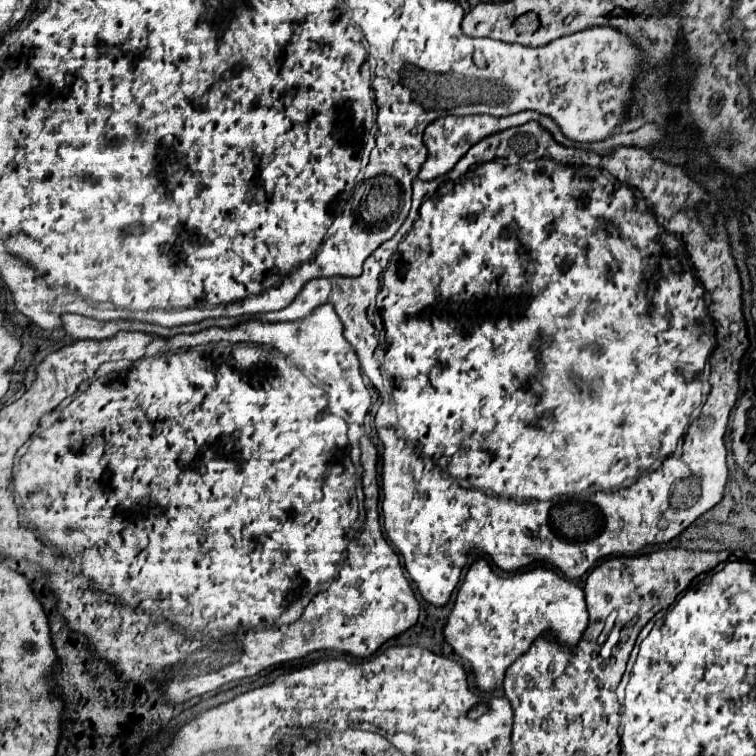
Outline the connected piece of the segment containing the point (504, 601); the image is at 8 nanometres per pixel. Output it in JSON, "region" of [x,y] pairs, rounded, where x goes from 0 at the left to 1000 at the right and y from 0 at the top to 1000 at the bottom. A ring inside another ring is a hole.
{"region":[[[640,738],[624,743],[616,765],[603,786],[603,799],[587,828],[587,847],[601,862],[624,878],[627,905],[635,915],[648,918],[664,907],[669,884],[701,852],[720,839],[730,836],[733,844],[749,857],[759,860],[778,828],[778,810],[772,799],[772,780],[741,762],[741,757],[706,749],[672,762],[656,759]]]}

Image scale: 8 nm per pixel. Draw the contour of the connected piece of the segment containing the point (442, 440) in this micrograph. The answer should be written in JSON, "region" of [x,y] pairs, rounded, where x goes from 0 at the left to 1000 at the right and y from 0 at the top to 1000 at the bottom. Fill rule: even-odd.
{"region":[[[698,161],[698,164],[696,164],[696,167],[690,167],[690,169],[693,169],[693,172],[690,172],[690,175],[698,175],[698,177],[709,177],[709,180],[706,180],[706,183],[709,183],[709,185],[712,185],[712,193],[714,193],[714,196],[712,196],[712,198],[714,198],[714,201],[717,201],[717,204],[720,204],[720,206],[722,206],[722,209],[730,209],[730,212],[735,212],[735,214],[741,214],[741,217],[735,217],[735,214],[730,214],[730,212],[706,212],[706,214],[696,214],[696,212],[690,212],[690,214],[685,214],[685,217],[664,217],[664,214],[659,214],[659,212],[648,212],[648,214],[640,214],[640,217],[632,217],[632,220],[627,220],[627,222],[622,222],[622,225],[619,225],[619,228],[616,228],[616,230],[614,230],[614,233],[608,233],[608,235],[606,235],[606,238],[603,238],[603,241],[587,241],[587,243],[582,243],[582,238],[579,238],[579,235],[577,235],[577,238],[569,238],[569,239],[561,239],[561,238],[556,238],[556,235],[550,235],[550,238],[548,238],[548,239],[546,239],[546,243],[545,243],[545,246],[579,246],[579,251],[577,251],[577,254],[574,254],[574,259],[571,259],[571,262],[567,262],[567,261],[569,261],[569,259],[566,259],[566,265],[563,265],[563,267],[561,267],[561,270],[558,270],[558,269],[560,269],[560,266],[561,266],[561,265],[556,265],[556,272],[553,272],[553,275],[550,275],[550,278],[553,278],[553,291],[550,291],[550,294],[548,294],[548,299],[545,299],[545,304],[542,304],[542,307],[540,307],[540,310],[537,310],[537,315],[534,315],[534,317],[532,317],[532,312],[521,312],[521,317],[513,317],[513,320],[511,320],[511,323],[503,323],[503,325],[500,325],[500,328],[497,328],[497,331],[495,331],[495,333],[492,333],[492,339],[489,339],[489,341],[484,341],[484,349],[481,349],[481,360],[479,360],[479,362],[476,362],[476,365],[474,365],[474,368],[452,368],[452,365],[450,365],[450,368],[418,368],[418,370],[410,370],[410,373],[407,373],[407,376],[402,376],[402,381],[399,381],[399,384],[397,384],[397,389],[394,389],[394,392],[392,392],[392,394],[389,394],[389,397],[386,397],[386,402],[384,402],[384,405],[378,405],[378,407],[373,407],[373,410],[365,410],[365,413],[354,413],[354,415],[341,415],[341,418],[336,418],[336,421],[344,421],[344,423],[352,423],[352,426],[373,426],[373,423],[394,423],[394,421],[402,421],[402,418],[407,418],[407,415],[410,415],[410,413],[413,413],[413,410],[415,410],[415,407],[418,407],[418,405],[423,405],[423,402],[429,402],[429,399],[439,399],[439,402],[442,402],[442,407],[444,407],[444,415],[447,415],[447,418],[450,418],[450,423],[452,423],[452,429],[455,429],[455,447],[458,447],[458,450],[460,450],[460,452],[463,452],[463,455],[466,455],[466,458],[468,458],[468,463],[471,463],[471,466],[474,466],[474,474],[476,474],[476,481],[479,481],[479,489],[481,489],[481,492],[489,492],[489,497],[492,497],[492,492],[503,492],[503,491],[504,491],[504,496],[505,496],[505,508],[507,508],[507,512],[505,512],[505,511],[503,511],[503,495],[500,495],[500,503],[495,503],[495,500],[492,500],[492,505],[497,505],[497,511],[500,511],[500,513],[504,513],[504,515],[503,515],[503,516],[500,516],[500,517],[501,517],[501,521],[503,521],[503,524],[504,524],[504,528],[505,528],[505,529],[507,529],[507,530],[505,530],[505,534],[504,534],[504,536],[503,536],[503,538],[501,538],[501,541],[500,541],[500,544],[499,544],[499,548],[497,548],[497,550],[496,550],[496,558],[497,558],[497,569],[500,569],[500,579],[503,579],[503,585],[505,585],[505,590],[508,590],[508,598],[505,598],[505,648],[508,648],[508,661],[505,661],[505,680],[508,680],[508,701],[511,701],[511,706],[513,706],[513,712],[516,712],[516,717],[519,717],[519,722],[521,722],[521,725],[524,725],[524,728],[526,728],[526,730],[529,730],[529,733],[532,733],[532,738],[534,738],[534,746],[537,746],[537,754],[540,754],[540,759],[542,759],[542,765],[545,765],[545,767],[548,767],[548,770],[550,770],[550,775],[553,775],[553,780],[556,780],[556,786],[558,786],[558,791],[561,791],[561,794],[566,794],[566,796],[569,796],[569,799],[574,799],[574,802],[587,802],[587,799],[590,799],[590,796],[593,796],[593,791],[595,791],[595,786],[598,786],[598,780],[601,780],[601,778],[603,778],[603,772],[606,772],[606,767],[608,767],[608,754],[611,754],[611,751],[614,751],[614,746],[616,746],[616,733],[619,733],[619,730],[622,730],[622,728],[624,728],[624,725],[632,725],[632,728],[635,728],[635,730],[638,730],[638,733],[646,733],[646,735],[648,735],[648,738],[651,738],[651,741],[653,741],[653,746],[656,746],[656,749],[659,749],[659,751],[664,751],[664,754],[672,754],[672,757],[675,757],[675,754],[685,754],[685,751],[690,751],[690,749],[696,749],[696,746],[701,746],[701,743],[706,743],[706,741],[709,741],[709,738],[712,738],[712,741],[722,741],[722,743],[728,743],[728,746],[733,746],[733,749],[735,749],[735,751],[741,751],[741,754],[743,754],[743,757],[746,757],[746,759],[749,759],[749,762],[754,762],[754,765],[762,765],[762,762],[770,762],[770,759],[772,759],[772,757],[775,757],[775,754],[780,754],[780,751],[783,751],[783,749],[786,749],[786,746],[788,746],[788,743],[794,743],[794,741],[799,741],[799,738],[804,738],[804,735],[828,735],[828,733],[841,733],[841,730],[844,730],[844,728],[847,728],[847,725],[852,725],[852,722],[854,722],[854,720],[876,720],[876,717],[886,717],[886,714],[889,714],[889,712],[894,712],[894,709],[897,709],[897,706],[899,706],[899,704],[902,704],[902,701],[905,701],[905,698],[910,698],[910,696],[913,696],[913,693],[915,693],[915,690],[918,690],[918,688],[921,688],[921,685],[923,685],[923,683],[929,683],[929,680],[931,680],[931,677],[934,677],[934,675],[939,675],[939,672],[942,672],[942,669],[947,669],[947,667],[950,667],[950,664],[952,664],[952,661],[955,661],[955,656],[958,656],[958,646],[960,646],[960,635],[963,635],[963,616],[960,616],[960,603],[958,603],[958,601],[960,601],[960,587],[958,587],[958,571],[960,571],[960,563],[963,563],[963,550],[966,550],[966,542],[968,542],[968,540],[971,540],[971,534],[974,534],[974,529],[976,529],[976,492],[979,492],[979,474],[981,474],[981,471],[984,471],[984,466],[987,466],[987,460],[989,460],[989,458],[992,458],[992,452],[989,452],[989,439],[987,439],[987,431],[984,431],[984,429],[987,429],[987,423],[984,423],[984,415],[981,415],[981,376],[979,376],[979,362],[976,362],[976,354],[974,354],[974,347],[971,347],[971,339],[968,339],[968,331],[966,331],[966,320],[963,320],[963,317],[966,317],[966,315],[963,315],[963,310],[960,310],[960,302],[958,302],[958,296],[955,296],[955,278],[952,278],[952,272],[950,272],[950,270],[947,270],[947,267],[944,267],[944,265],[942,265],[942,262],[939,262],[939,267],[937,267],[937,270],[934,270],[934,283],[929,283],[929,294],[923,294],[923,288],[921,288],[921,280],[918,280],[918,267],[915,267],[915,265],[913,265],[913,259],[937,259],[937,254],[934,254],[934,251],[931,251],[931,249],[929,249],[929,246],[923,246],[923,243],[921,243],[921,241],[918,241],[918,238],[915,238],[915,235],[913,235],[913,233],[910,233],[910,230],[907,230],[907,225],[905,225],[905,222],[899,222],[899,220],[892,220],[892,217],[884,217],[884,214],[878,214],[878,212],[870,212],[870,209],[862,209],[862,206],[860,206],[860,201],[857,201],[857,198],[852,198],[852,196],[839,196],[839,193],[836,193],[836,196],[817,196],[817,198],[815,198],[815,201],[810,201],[810,204],[807,204],[807,206],[804,206],[804,204],[802,204],[802,206],[794,206],[794,204],[788,204],[788,201],[775,201],[775,198],[765,198],[765,196],[749,196],[749,193],[741,193],[741,190],[738,190],[738,188],[735,188],[735,185],[733,185],[733,183],[730,183],[730,177],[728,177],[728,175],[722,175],[722,172],[720,172],[720,169],[717,169],[717,167],[714,167],[714,164],[712,164],[712,161]],[[783,220],[794,220],[794,222],[802,222],[802,225],[804,225],[804,228],[810,228],[810,230],[812,230],[812,233],[815,233],[815,235],[817,235],[817,238],[820,238],[820,241],[825,241],[825,243],[831,243],[831,246],[825,246],[825,243],[817,243],[817,241],[812,241],[812,238],[807,238],[807,235],[802,235],[802,233],[799,233],[799,230],[796,230],[796,225],[794,225],[794,222],[783,222]],[[839,249],[841,249],[841,251],[847,251],[847,254],[849,254],[849,257],[852,257],[852,262],[854,262],[854,265],[860,265],[860,267],[862,267],[862,275],[865,275],[865,280],[862,280],[862,278],[860,278],[860,272],[857,272],[857,270],[854,270],[854,265],[852,265],[852,262],[847,262],[847,259],[844,259],[844,257],[841,257],[841,251],[839,251]],[[712,312],[717,312],[717,317],[728,317],[728,325],[725,325],[725,328],[712,328],[712,323],[706,323],[706,317],[712,317]],[[931,381],[934,381],[934,384],[937,384],[937,386],[942,386],[942,389],[944,389],[944,386],[947,386],[947,384],[950,384],[950,394],[942,394],[942,402],[939,402],[939,413],[937,413],[937,402],[934,402],[934,384],[931,384]],[[496,397],[497,397],[497,405],[495,405],[495,410],[497,410],[497,413],[500,413],[500,418],[503,418],[503,429],[497,429],[497,444],[500,444],[500,450],[497,450],[497,447],[495,447],[495,433],[493,433],[493,430],[492,430],[492,427],[491,427],[491,425],[489,425],[489,423],[487,423],[487,421],[484,421],[484,407],[487,407],[487,405],[489,405],[489,403],[491,403],[491,402],[495,402],[495,399],[496,399]],[[939,415],[942,415],[942,418],[944,418],[944,423],[947,423],[947,426],[950,426],[950,431],[955,431],[955,429],[958,429],[958,437],[950,437],[950,460],[947,460],[947,463],[944,463],[944,468],[942,468],[942,476],[939,476],[939,481],[942,481],[942,495],[939,495],[939,508],[942,508],[942,516],[939,516],[939,521],[937,521],[937,529],[934,529],[934,534],[931,534],[931,537],[929,537],[929,545],[926,545],[926,550],[923,550],[923,553],[921,553],[921,556],[918,556],[918,558],[915,558],[915,548],[918,548],[918,542],[921,542],[921,540],[923,540],[923,537],[926,537],[926,534],[929,534],[929,516],[931,516],[931,503],[929,503],[929,497],[931,497],[931,489],[934,489],[934,481],[937,481],[937,474],[939,474],[939,466],[942,466],[942,460],[944,460],[944,431],[942,431],[942,429],[944,429],[944,423],[942,423],[942,418],[939,418]],[[627,563],[632,563],[632,566],[638,566],[638,569],[635,569],[635,571],[630,571],[630,569],[627,569],[627,571],[614,571],[614,566],[627,566]],[[902,579],[905,579],[905,587],[902,587],[902,606],[899,606],[899,611],[884,611],[884,608],[881,608],[881,606],[884,606],[884,603],[886,603],[886,601],[889,601],[889,598],[892,598],[892,595],[894,595],[894,590],[897,590],[897,585],[899,585],[899,582],[902,582]],[[595,630],[601,630],[601,632],[603,632],[603,635],[606,635],[606,638],[616,638],[616,640],[622,640],[622,646],[614,646],[614,643],[608,643],[608,640],[603,640],[603,638],[601,638],[601,635],[598,635],[598,632],[595,632]],[[902,630],[929,630],[929,635],[926,635],[926,646],[915,646],[915,643],[913,643],[913,646],[905,646],[905,648],[886,648],[886,640],[892,640],[892,638],[897,638],[897,635],[902,635]],[[643,648],[648,648],[648,651],[653,651],[653,653],[659,653],[659,656],[661,656],[661,659],[659,659],[659,656],[646,656],[646,653],[640,653],[640,651],[643,651]]]}

